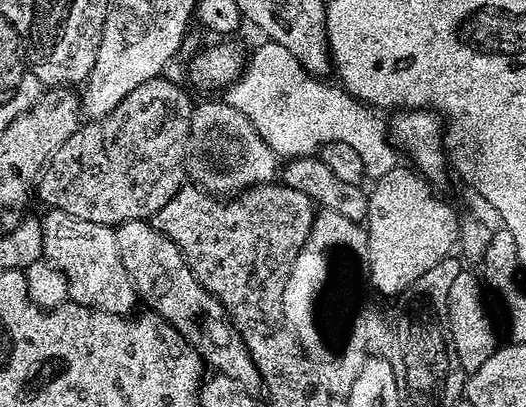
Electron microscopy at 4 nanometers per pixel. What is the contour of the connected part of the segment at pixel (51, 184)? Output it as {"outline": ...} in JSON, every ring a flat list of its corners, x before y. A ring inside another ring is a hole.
{"outline":[[165,78,143,82,111,113,88,120,73,132,49,161,43,183,36,186,36,196,39,195,44,206,69,213,81,221,116,227,131,220,150,220,178,194,187,179,190,119,195,105,177,84]]}

